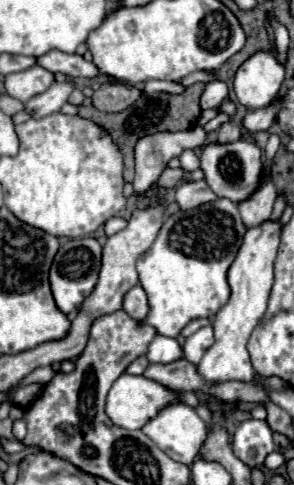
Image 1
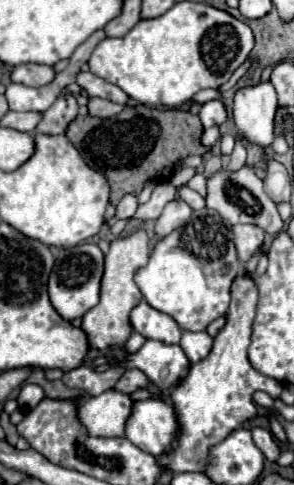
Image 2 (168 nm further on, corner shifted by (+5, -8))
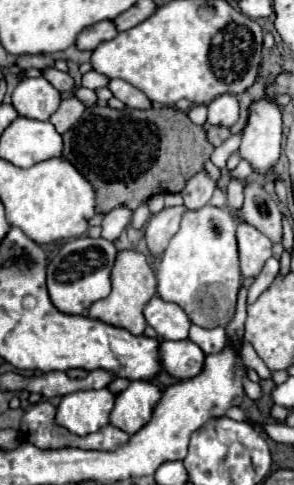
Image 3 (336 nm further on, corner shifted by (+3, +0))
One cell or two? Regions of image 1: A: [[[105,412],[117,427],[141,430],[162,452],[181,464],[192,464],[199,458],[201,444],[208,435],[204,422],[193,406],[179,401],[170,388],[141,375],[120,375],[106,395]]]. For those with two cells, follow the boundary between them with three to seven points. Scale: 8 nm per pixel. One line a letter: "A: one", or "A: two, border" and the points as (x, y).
A: two, border (179, 401), (173, 401), (164, 405), (142, 428)

